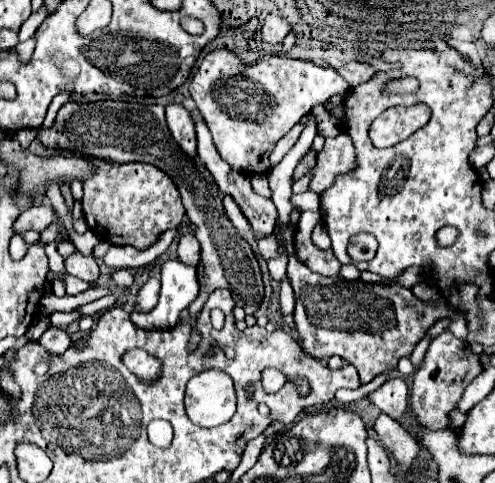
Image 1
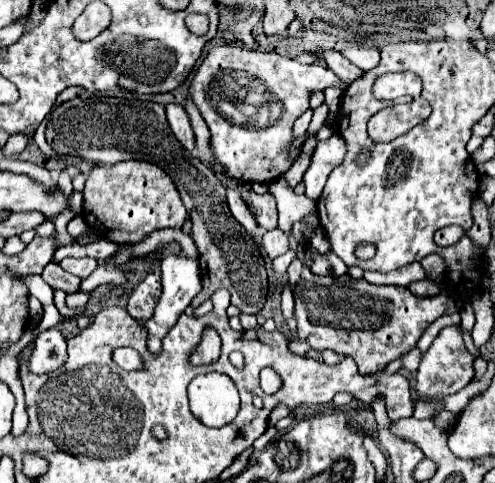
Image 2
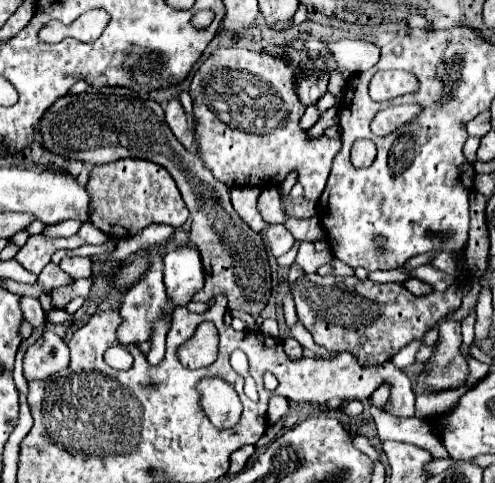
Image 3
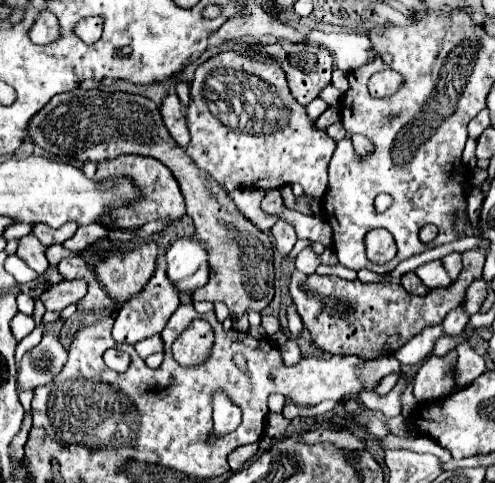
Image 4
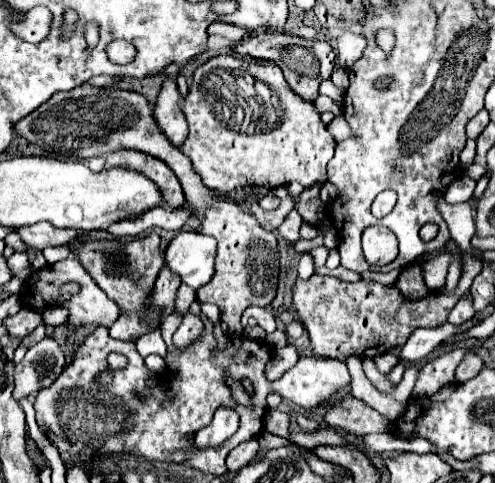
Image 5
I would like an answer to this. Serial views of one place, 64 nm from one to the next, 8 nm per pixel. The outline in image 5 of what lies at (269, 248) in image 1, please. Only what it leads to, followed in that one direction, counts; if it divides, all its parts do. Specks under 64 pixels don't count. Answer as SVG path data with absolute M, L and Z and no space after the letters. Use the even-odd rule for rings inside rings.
M292 210L292 212L286 216L286 220L280 224L278 232L286 238L288 244L294 244L294 242L300 238L300 226L302 226L302 216L300 216L296 210Z

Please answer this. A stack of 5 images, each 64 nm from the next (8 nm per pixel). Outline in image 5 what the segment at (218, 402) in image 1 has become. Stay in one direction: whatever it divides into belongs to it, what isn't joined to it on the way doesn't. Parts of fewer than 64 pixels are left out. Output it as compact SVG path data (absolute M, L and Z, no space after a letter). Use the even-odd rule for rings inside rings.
M218 408L212 422L198 434L198 448L216 448L238 430L238 414L232 408Z

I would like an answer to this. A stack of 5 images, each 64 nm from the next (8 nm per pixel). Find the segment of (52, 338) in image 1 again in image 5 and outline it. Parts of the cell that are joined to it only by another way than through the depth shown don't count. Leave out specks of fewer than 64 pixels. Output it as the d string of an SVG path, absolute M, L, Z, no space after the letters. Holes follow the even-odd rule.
M50 336L32 346L14 368L14 400L20 402L22 398L38 394L42 388L50 386L64 370L64 364L64 352Z

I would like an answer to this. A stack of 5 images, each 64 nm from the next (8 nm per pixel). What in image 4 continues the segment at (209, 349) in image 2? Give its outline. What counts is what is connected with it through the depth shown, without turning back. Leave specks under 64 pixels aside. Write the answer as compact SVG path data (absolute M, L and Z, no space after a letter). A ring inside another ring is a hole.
M196 318L192 320L192 324L188 324L188 328L174 340L172 344L172 352L174 358L182 364L182 366L192 366L204 360L204 356L208 354L208 348L212 346L212 328L206 320Z

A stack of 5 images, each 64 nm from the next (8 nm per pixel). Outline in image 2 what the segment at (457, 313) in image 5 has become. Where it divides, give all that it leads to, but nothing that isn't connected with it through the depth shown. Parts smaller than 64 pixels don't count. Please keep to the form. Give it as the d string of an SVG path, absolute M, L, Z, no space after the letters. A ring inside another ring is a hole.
M446 326L440 330L428 352L422 356L418 374L416 374L416 394L418 396L430 396L430 398L442 398L448 394L454 394L462 390L474 376L472 370L472 354L466 350L460 326Z

